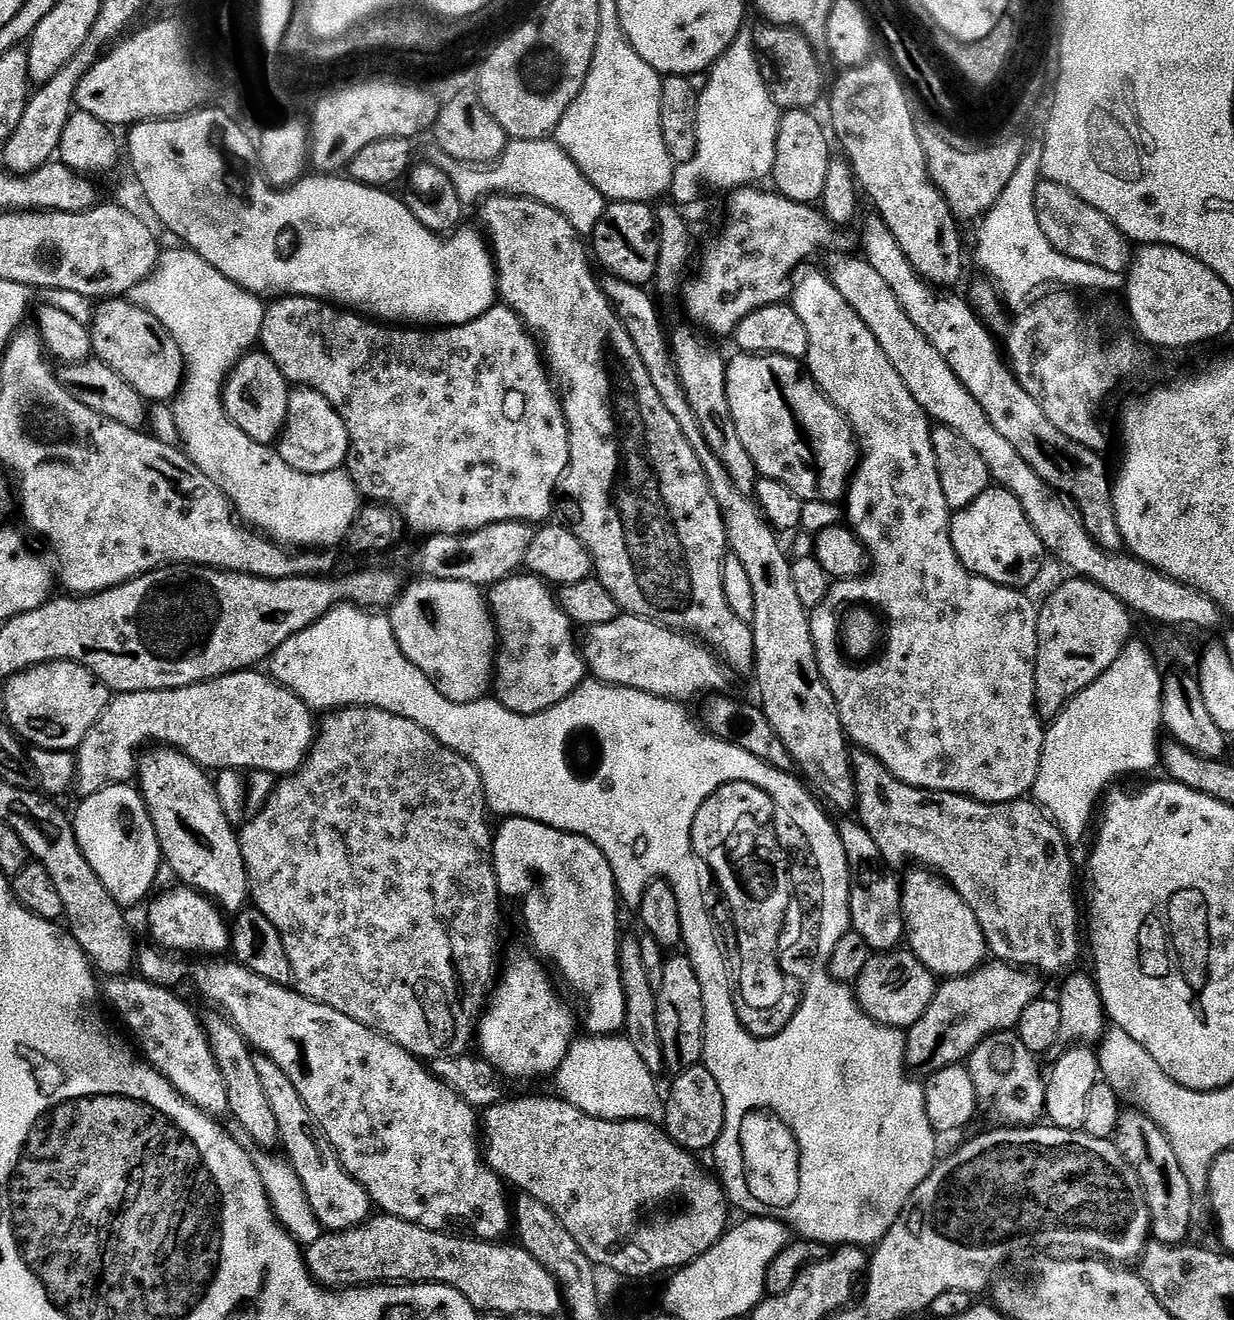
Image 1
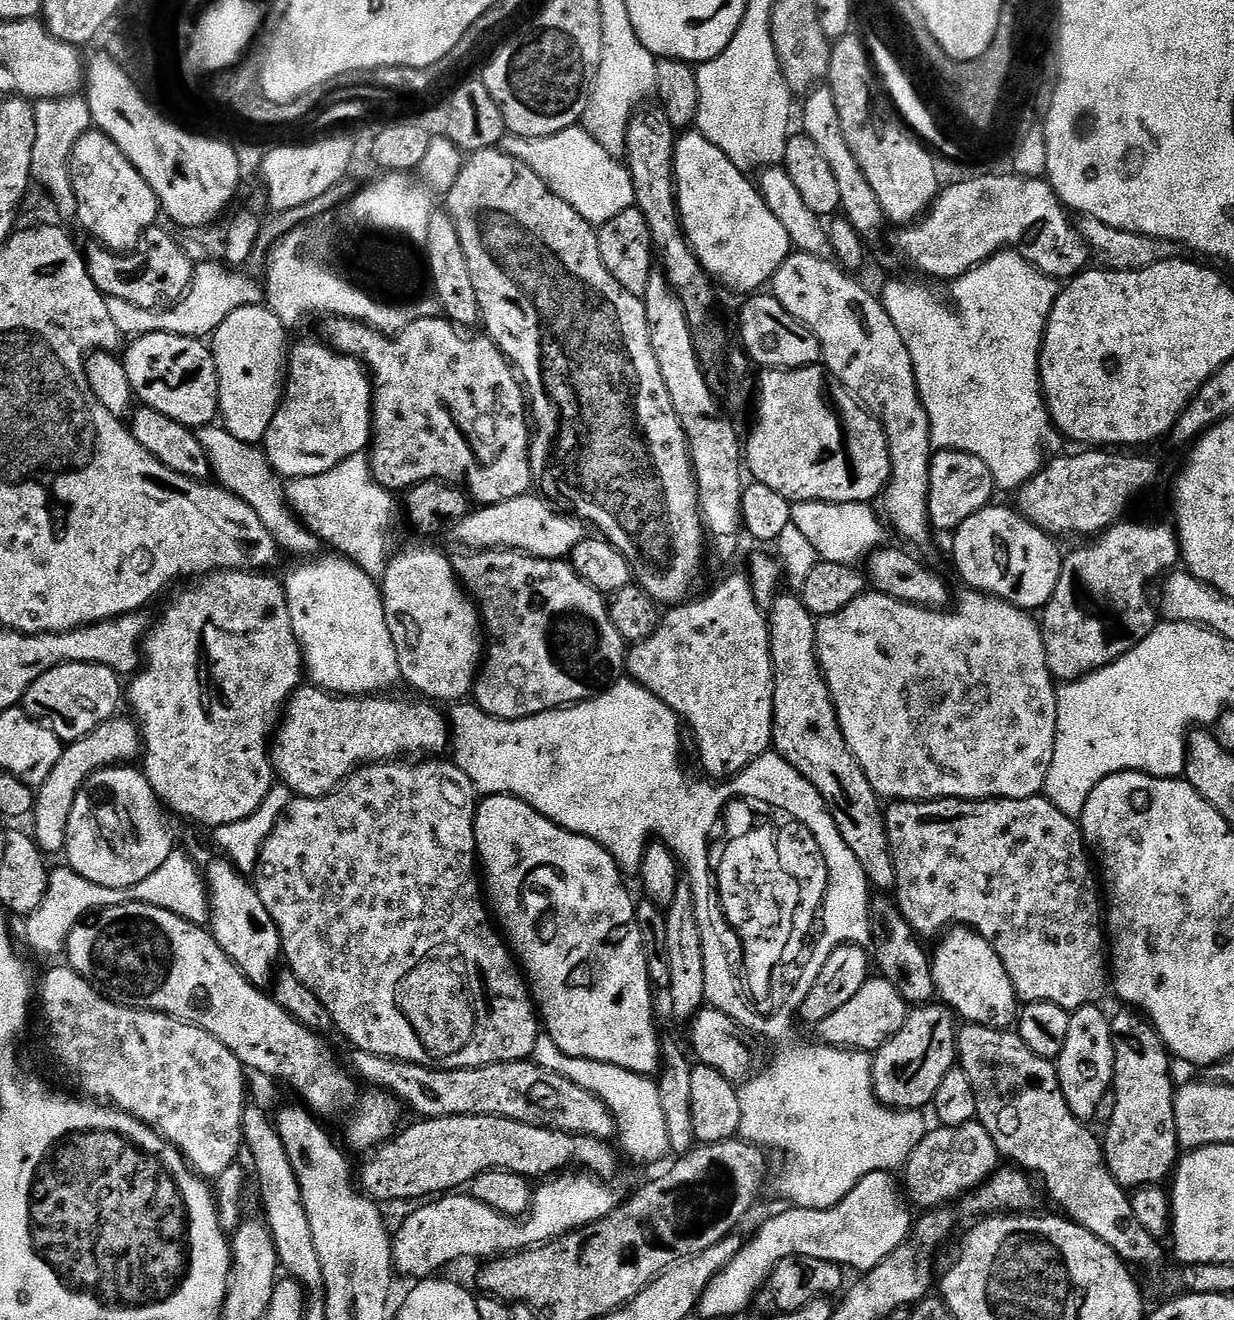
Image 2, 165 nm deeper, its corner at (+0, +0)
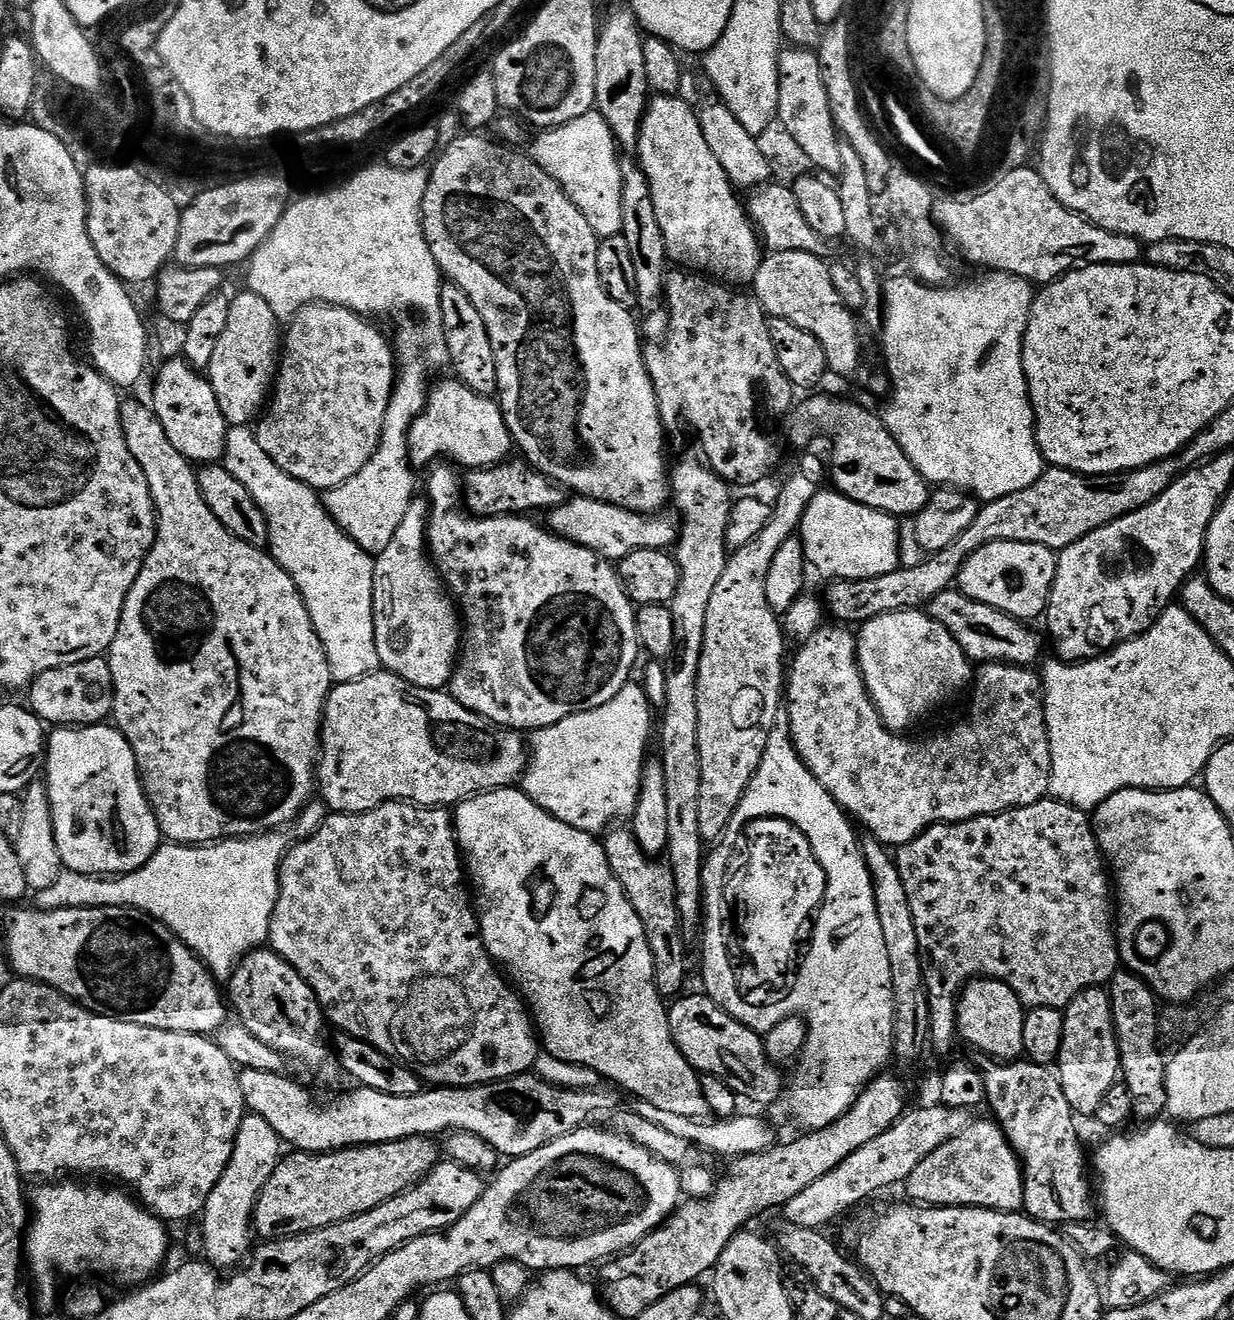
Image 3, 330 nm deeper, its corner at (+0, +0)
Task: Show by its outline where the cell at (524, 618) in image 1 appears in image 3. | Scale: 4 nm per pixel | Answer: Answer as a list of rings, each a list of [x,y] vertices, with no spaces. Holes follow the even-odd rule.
[[[436,466],[431,469],[428,476],[428,539],[426,541],[430,553],[430,559],[436,565],[436,571],[440,573],[440,579],[444,581],[449,593],[454,597],[458,611],[462,617],[466,635],[462,640],[462,647],[456,665],[456,671],[452,674],[450,695],[456,699],[466,710],[478,714],[495,724],[501,724],[504,728],[517,730],[535,730],[554,726],[562,722],[562,718],[570,718],[575,712],[594,710],[598,706],[606,706],[622,686],[626,686],[633,679],[632,671],[636,668],[636,659],[642,656],[640,639],[638,638],[638,626],[636,625],[637,605],[632,603],[624,584],[620,581],[617,565],[611,560],[604,560],[586,546],[572,544],[568,540],[556,535],[543,523],[535,524],[535,519],[527,515],[519,516],[486,516],[477,518],[466,514],[464,506],[464,485],[462,476],[455,467]]]

